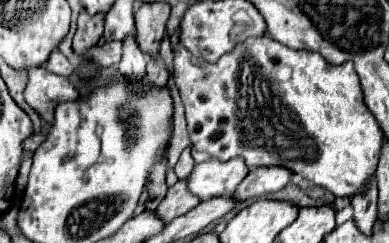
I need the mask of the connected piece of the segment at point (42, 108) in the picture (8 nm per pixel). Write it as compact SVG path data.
M45 68L29 70L25 88L25 102L49 124L53 124L53 110L63 100L81 100L79 90L63 76L51 74Z

